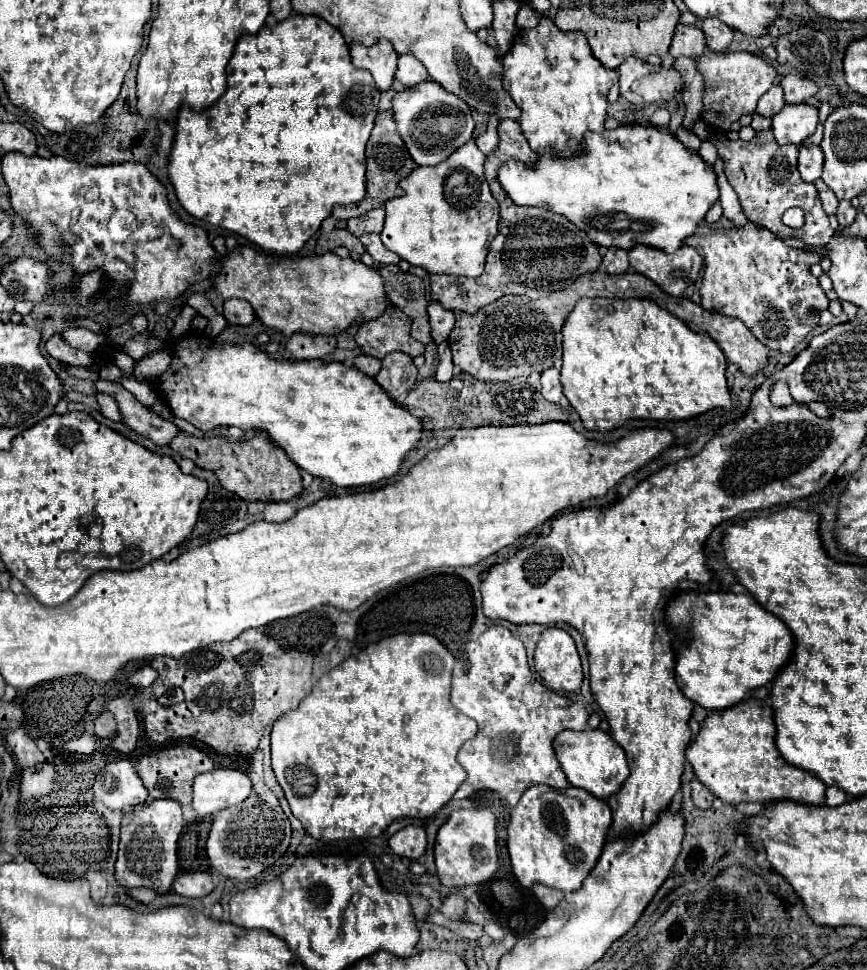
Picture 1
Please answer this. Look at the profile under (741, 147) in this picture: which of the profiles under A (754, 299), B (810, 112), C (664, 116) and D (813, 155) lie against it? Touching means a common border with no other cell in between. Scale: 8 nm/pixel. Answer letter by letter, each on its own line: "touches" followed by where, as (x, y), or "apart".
A: touches (764, 228)
B: touches (781, 144)
C: apart
D: touches (798, 169)

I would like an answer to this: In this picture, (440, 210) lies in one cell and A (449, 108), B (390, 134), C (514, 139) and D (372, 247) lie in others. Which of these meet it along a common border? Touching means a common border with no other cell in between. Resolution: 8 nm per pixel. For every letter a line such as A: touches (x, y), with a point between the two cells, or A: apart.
A: touches (446, 157)
B: touches (400, 187)
C: touches (490, 241)
D: touches (389, 248)

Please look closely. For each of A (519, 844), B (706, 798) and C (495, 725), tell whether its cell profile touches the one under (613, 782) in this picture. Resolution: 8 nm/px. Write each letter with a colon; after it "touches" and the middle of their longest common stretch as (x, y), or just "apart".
A: touches (588, 793)
B: apart
C: touches (555, 752)

